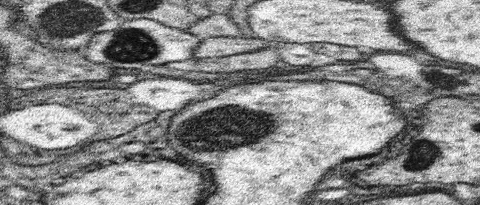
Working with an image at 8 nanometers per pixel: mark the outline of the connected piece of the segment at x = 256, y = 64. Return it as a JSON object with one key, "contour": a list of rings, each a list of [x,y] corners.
{"contour":[[[275,45],[252,52],[236,53],[223,57],[203,58],[197,61],[200,72],[234,72],[270,68],[281,60]]]}

